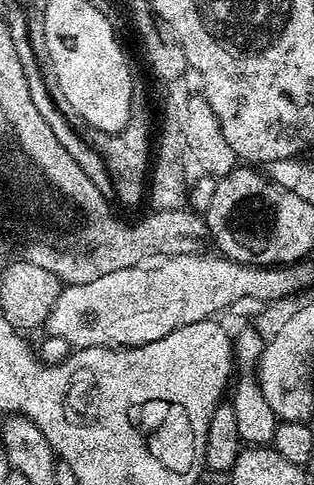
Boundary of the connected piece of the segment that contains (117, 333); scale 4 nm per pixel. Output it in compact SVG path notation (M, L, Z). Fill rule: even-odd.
M204 254L165 255L130 269L118 269L118 273L106 273L106 277L89 283L65 286L50 313L46 331L65 339L72 349L141 347L182 325L213 318L217 311L242 299L271 303L297 294L295 266L246 266L221 255Z

